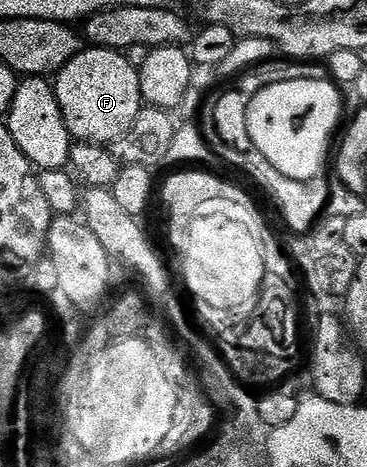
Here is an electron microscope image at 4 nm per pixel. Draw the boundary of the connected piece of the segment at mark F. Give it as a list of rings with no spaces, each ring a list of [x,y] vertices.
[[[83,47],[57,72],[52,83],[64,122],[78,142],[109,145],[136,122],[136,114],[144,107],[138,69],[121,51],[112,48]]]

